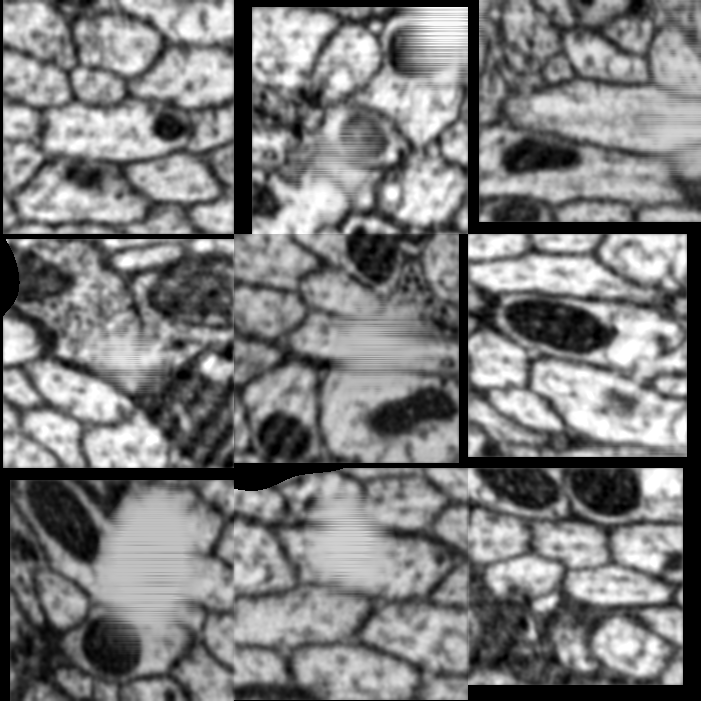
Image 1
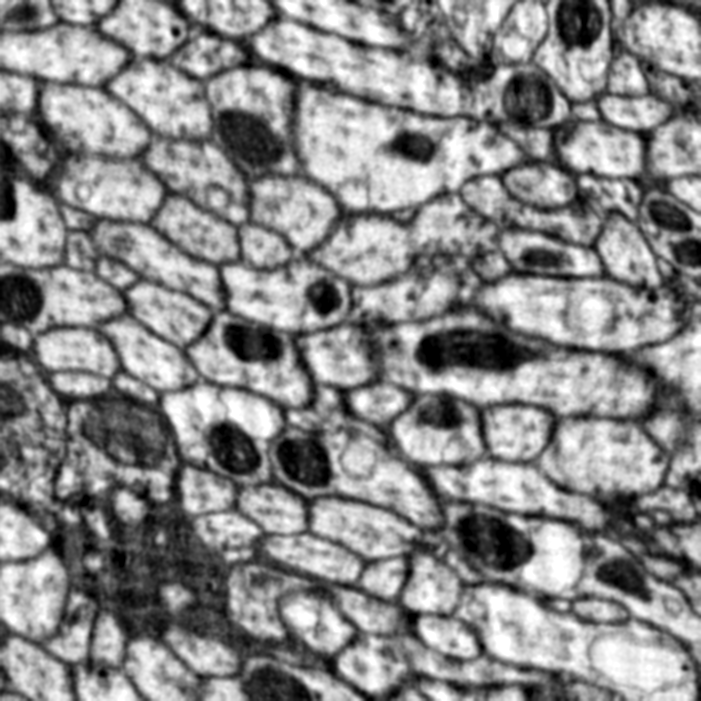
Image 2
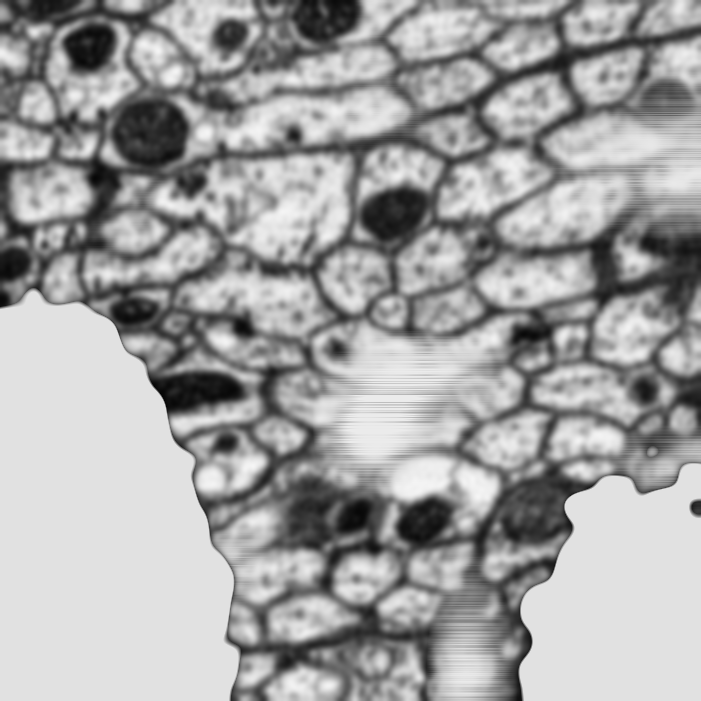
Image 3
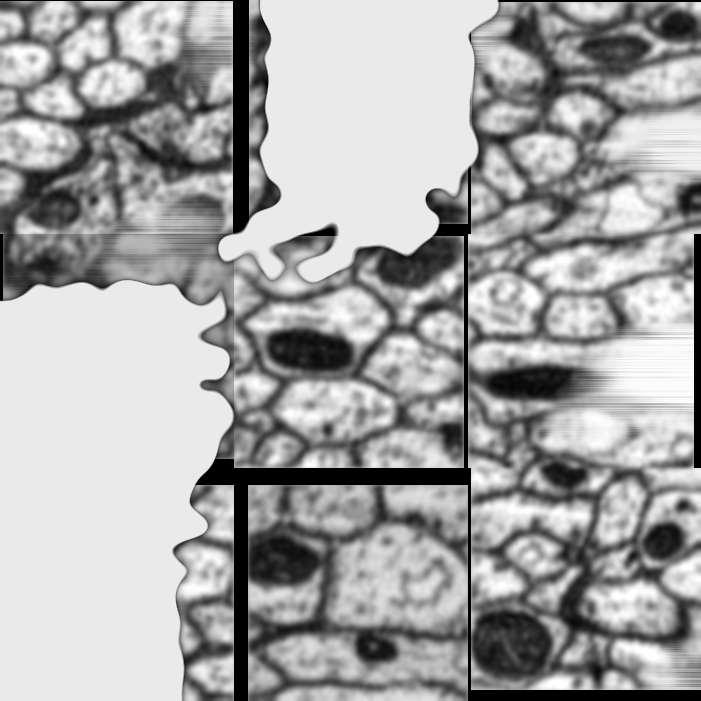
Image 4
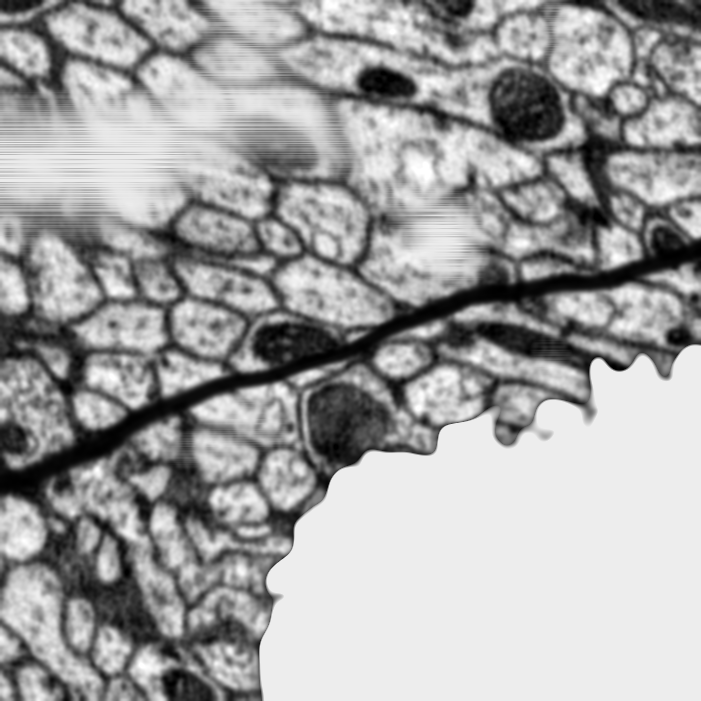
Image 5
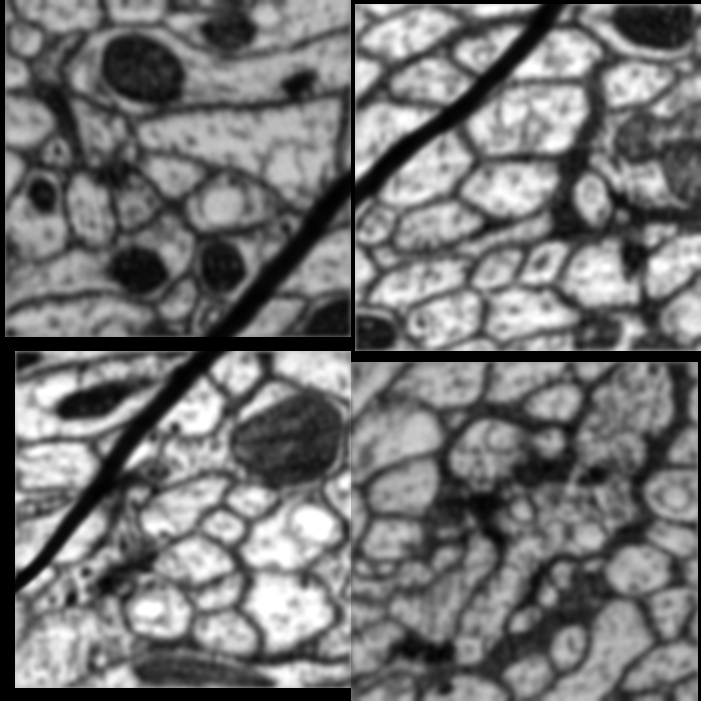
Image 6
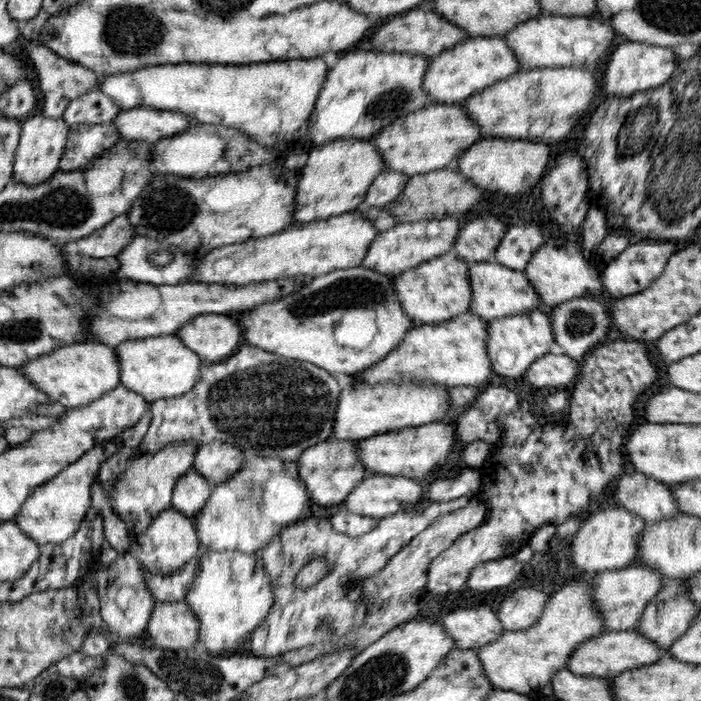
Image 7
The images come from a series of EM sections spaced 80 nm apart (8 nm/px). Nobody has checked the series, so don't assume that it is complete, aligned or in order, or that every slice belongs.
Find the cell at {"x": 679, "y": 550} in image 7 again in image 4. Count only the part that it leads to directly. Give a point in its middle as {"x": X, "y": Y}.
{"x": 20, "y": 64}

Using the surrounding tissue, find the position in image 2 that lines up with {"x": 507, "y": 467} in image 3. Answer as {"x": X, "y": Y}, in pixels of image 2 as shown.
{"x": 166, "y": 391}

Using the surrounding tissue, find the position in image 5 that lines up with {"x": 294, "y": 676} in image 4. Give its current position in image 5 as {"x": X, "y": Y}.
{"x": 301, "y": 34}

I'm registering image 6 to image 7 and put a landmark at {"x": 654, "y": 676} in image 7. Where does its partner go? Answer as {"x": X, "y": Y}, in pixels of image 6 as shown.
{"x": 693, "y": 684}

